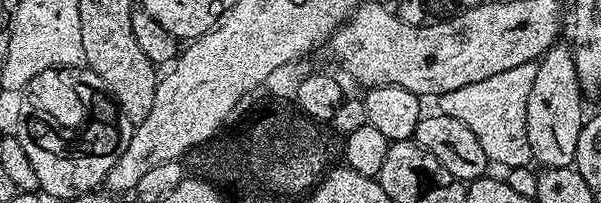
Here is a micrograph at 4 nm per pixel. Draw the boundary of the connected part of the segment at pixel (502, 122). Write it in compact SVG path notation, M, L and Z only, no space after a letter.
M527 63L506 69L506 73L494 73L494 77L486 77L486 81L474 81L474 85L454 89L439 96L439 114L462 121L462 125L478 137L489 164L496 166L497 163L501 169L529 166L533 156L530 137L526 137L526 101L530 101L535 72L536 63Z

